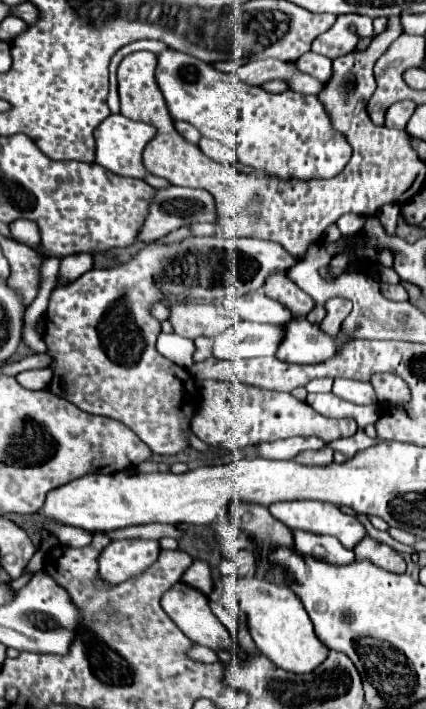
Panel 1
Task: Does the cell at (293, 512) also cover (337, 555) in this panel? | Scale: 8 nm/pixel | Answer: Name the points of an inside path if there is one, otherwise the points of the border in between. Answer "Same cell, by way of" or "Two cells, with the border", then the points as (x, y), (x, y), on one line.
Two cells, with the border (292, 531), (301, 530), (308, 531), (309, 533), (315, 533), (315, 535), (333, 536), (336, 537), (347, 549), (354, 550)

